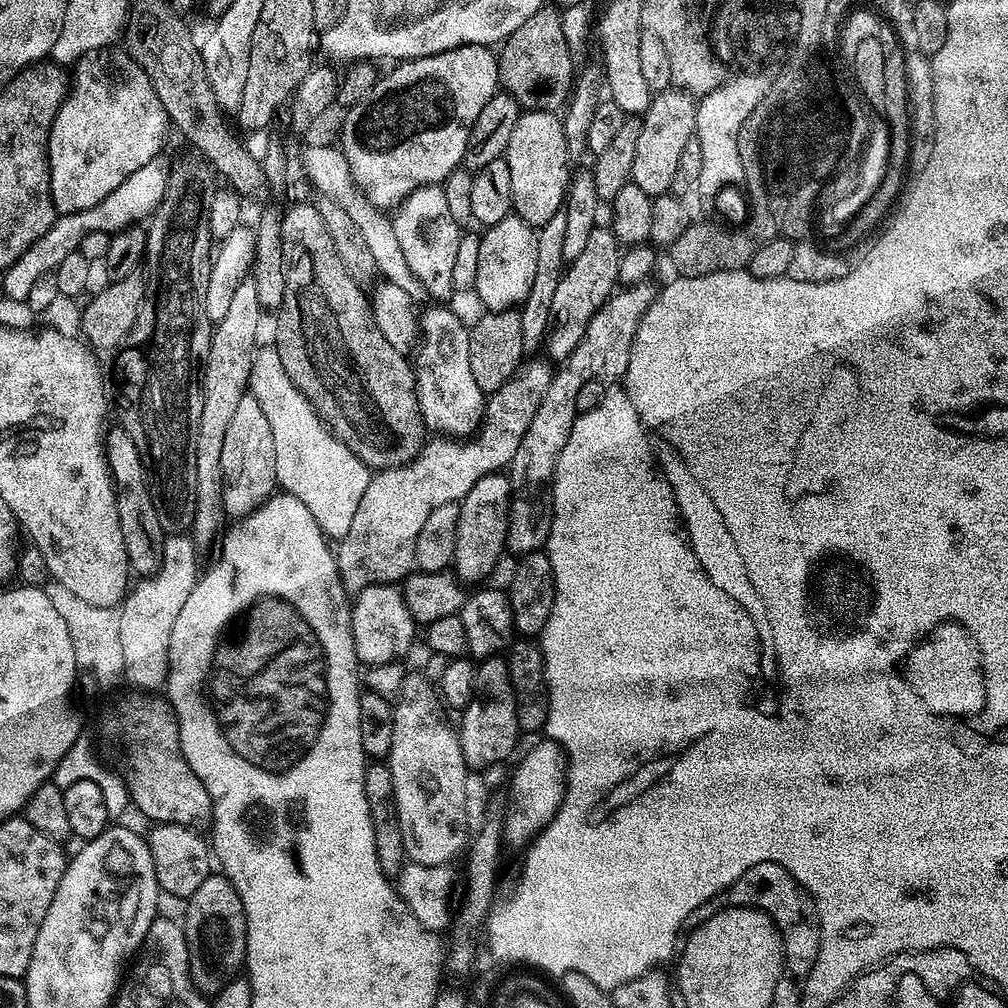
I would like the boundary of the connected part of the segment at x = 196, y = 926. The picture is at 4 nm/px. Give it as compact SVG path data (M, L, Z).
M209 874L206 882L202 882L202 886L198 886L198 890L194 890L194 894L187 897L186 904L188 904L188 909L185 910L184 916L182 915L182 923L190 958L190 974L199 992L215 994L239 973L236 972L239 968L241 971L248 955L248 943L246 942L248 923L242 906L242 898L238 898L238 890L234 890L234 886L228 881L227 876Z

